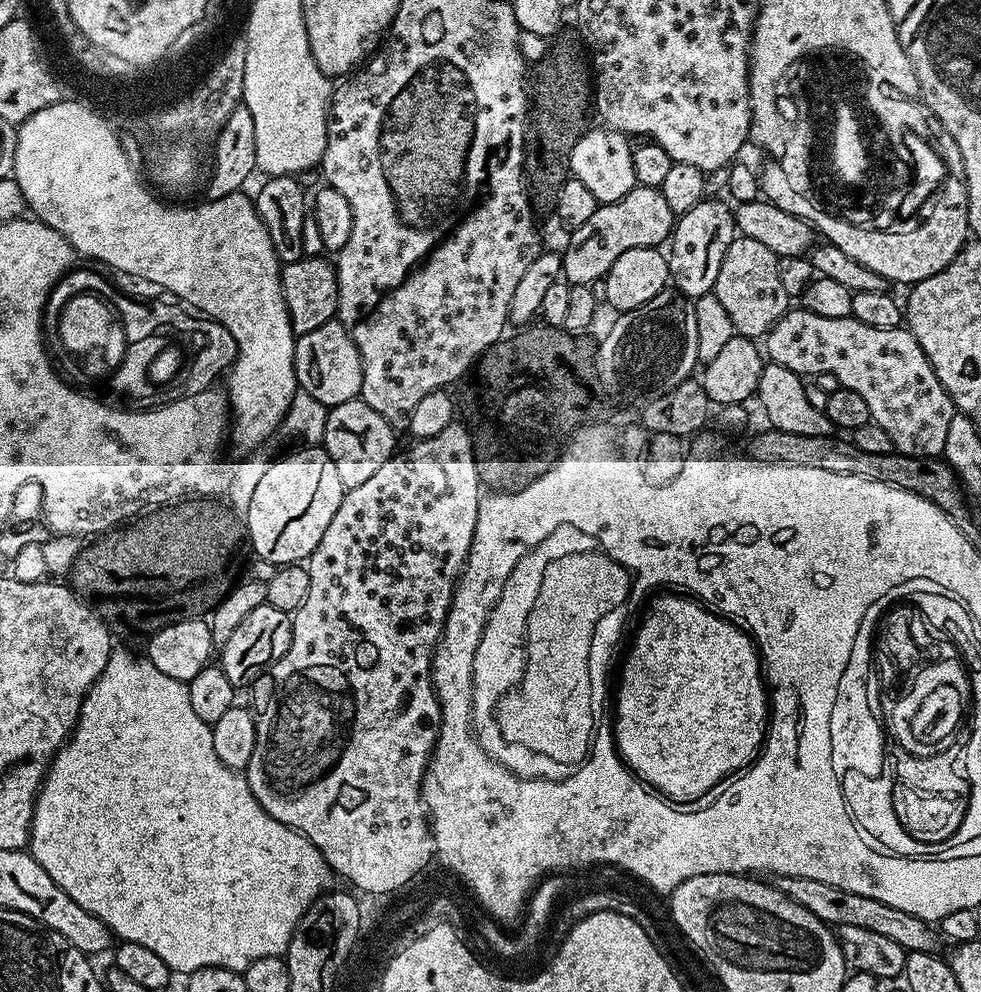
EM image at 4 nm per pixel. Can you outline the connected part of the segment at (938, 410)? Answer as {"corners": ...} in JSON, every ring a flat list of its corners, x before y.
{"corners":[[792,306,763,337,762,348,771,363,786,366,786,370,797,372,801,378,832,372,841,388,854,390,866,401,866,406,870,406,871,423,882,426,882,430,890,434,895,451,907,456,940,456,943,453,946,429,950,427,950,418,954,414,952,399,950,394,946,394,942,382,938,382,934,366,930,366,922,346,918,346,907,327,877,330,875,326,866,326,866,322,858,322,852,315,822,318,822,314,814,314,802,306]]}

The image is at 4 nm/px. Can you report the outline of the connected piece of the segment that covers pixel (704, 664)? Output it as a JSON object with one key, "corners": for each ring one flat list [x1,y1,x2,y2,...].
{"corners":[[660,596,649,606,648,613,632,640,632,649,624,660,624,669,620,672,620,689,616,692,616,726,614,722,614,739,624,763,647,787,680,806,687,805,684,804,687,800,696,800,699,796,706,795,719,780,727,781,733,774,751,765,754,757,761,751,770,723,770,696,766,691,765,677,762,675,762,657,752,633,744,624,737,624,703,603,684,596]]}

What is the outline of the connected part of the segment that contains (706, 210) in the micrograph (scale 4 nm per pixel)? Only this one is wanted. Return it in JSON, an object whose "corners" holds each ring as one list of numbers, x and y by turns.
{"corners":[[705,198,694,210,686,210,675,221,670,237,672,252,667,253,667,258,671,287,689,298,709,295,715,289,722,258,726,258,726,250,737,235,733,209,720,200]]}

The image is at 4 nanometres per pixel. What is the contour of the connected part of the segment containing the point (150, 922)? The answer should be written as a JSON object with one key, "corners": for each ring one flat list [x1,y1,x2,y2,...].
{"corners":[[120,647,113,651,112,657,106,662,106,670,102,670,100,677,90,686,90,690,82,702,82,710,76,719,76,727,72,729,70,739,53,756,52,762,48,766,48,773,44,775,44,782,40,785,39,792,36,793,36,805,32,815,30,833,30,851,32,857,38,862,38,866,42,866,42,870,46,870,46,874,50,874,50,878,54,878,54,882,58,886,62,886,62,890,66,890,66,894,70,894,70,898,74,898,74,902,78,902,78,906,82,906,82,910,88,910,90,914,94,914,94,918,102,918,102,922,106,922,113,937,119,938,121,941,138,942,138,946,150,946,150,950,154,950,154,954,158,954,158,958,162,958,162,962,166,962,166,966,176,974,180,974,180,972,191,974,203,968,228,968,232,972,242,974,251,964,258,962,258,958,284,956,288,951,288,944,292,941,292,935,298,922,308,913,310,905,324,895,326,889,331,885,328,883,334,879,334,873,329,868,326,858,316,849,315,845,311,844,300,832,295,832,290,826,286,826,282,822,270,818,270,814,266,814,266,810,258,802,258,798,254,798,254,794,250,790,247,775,230,770,226,766,222,766,222,762,218,762,218,754,214,754,212,725,202,722,202,718,198,718,198,714,194,714,193,708,190,707,187,683,178,678,170,678,170,674,162,674,162,670,158,670,158,666,151,664,143,655,135,656,134,653,127,652,126,649]]}

